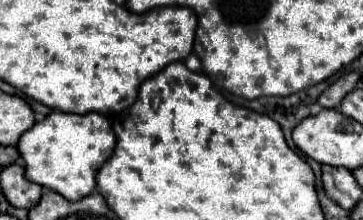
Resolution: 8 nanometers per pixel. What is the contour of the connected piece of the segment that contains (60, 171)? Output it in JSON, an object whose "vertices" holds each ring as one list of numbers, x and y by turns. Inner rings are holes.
{"vertices":[[53,110,45,120,35,122,17,142,23,158,25,178,39,186,59,192,67,200,79,200,95,190,99,166,113,154,115,134,103,114,65,114]]}

